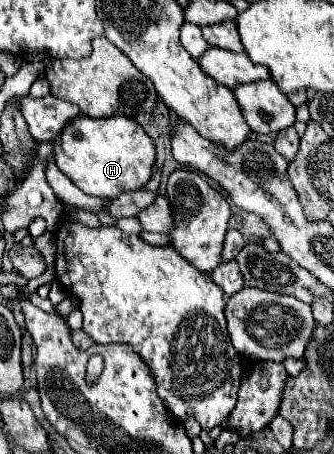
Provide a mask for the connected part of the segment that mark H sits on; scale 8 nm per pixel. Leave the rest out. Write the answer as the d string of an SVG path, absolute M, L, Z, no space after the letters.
M80 116L70 122L62 134L60 144L54 146L56 166L86 194L100 198L114 198L134 188L146 188L156 160L154 140L142 126L128 116L88 118Z

